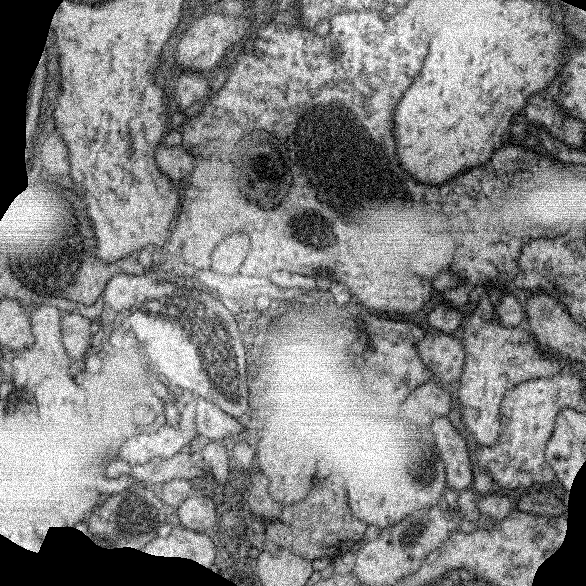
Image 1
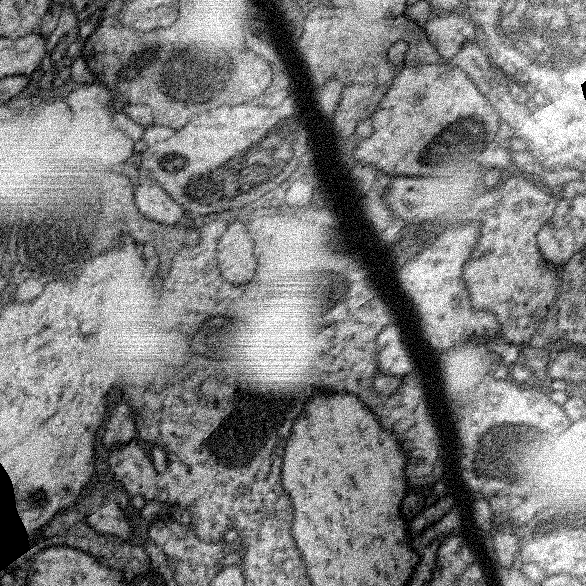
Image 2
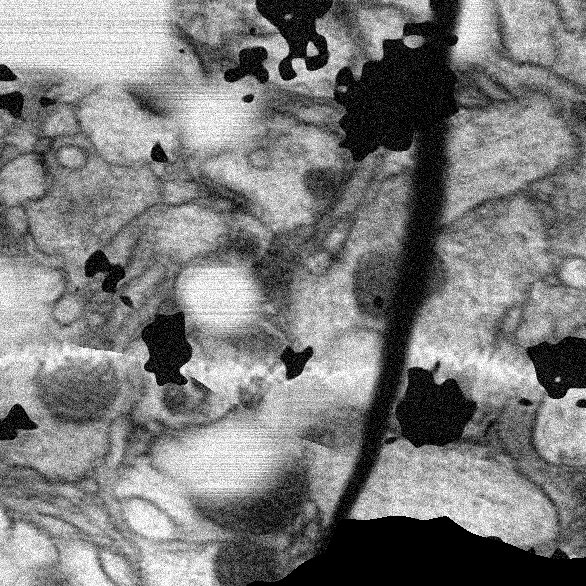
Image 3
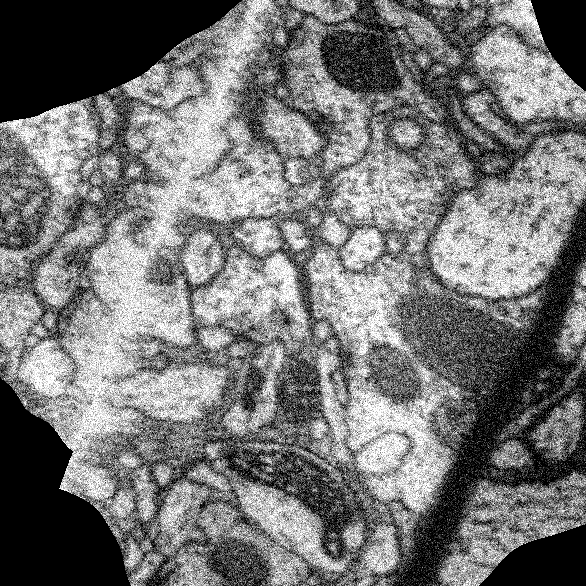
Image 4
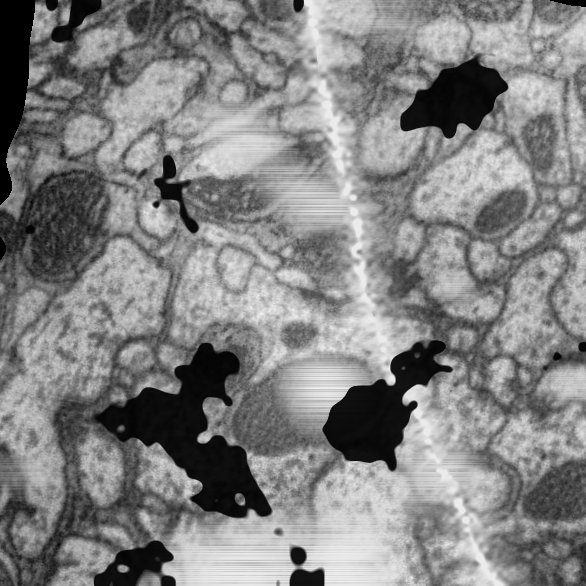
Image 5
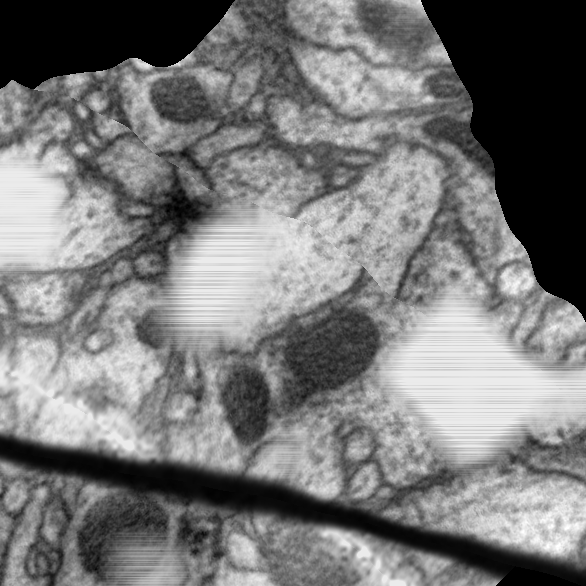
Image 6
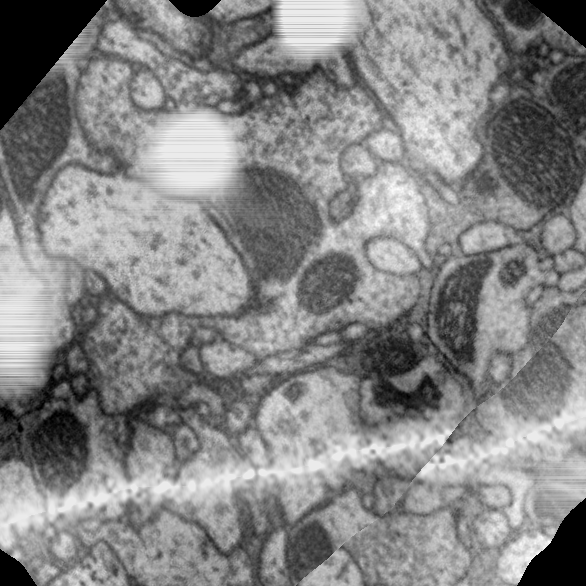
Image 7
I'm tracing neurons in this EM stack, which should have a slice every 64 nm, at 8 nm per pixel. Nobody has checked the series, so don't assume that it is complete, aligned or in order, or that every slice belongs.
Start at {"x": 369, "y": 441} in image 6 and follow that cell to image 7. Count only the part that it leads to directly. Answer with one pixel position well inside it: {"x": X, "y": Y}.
{"x": 358, "y": 161}

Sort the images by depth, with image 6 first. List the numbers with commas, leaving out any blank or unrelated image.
6, 3, 7, 2, 4, 1, 5

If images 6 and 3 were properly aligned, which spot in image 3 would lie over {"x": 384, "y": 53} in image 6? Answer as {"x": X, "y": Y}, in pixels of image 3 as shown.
{"x": 580, "y": 23}

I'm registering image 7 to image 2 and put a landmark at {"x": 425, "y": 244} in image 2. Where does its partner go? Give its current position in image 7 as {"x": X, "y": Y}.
{"x": 246, "y": 522}

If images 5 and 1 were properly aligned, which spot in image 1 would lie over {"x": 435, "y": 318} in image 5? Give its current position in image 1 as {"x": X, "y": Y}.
{"x": 411, "y": 328}

